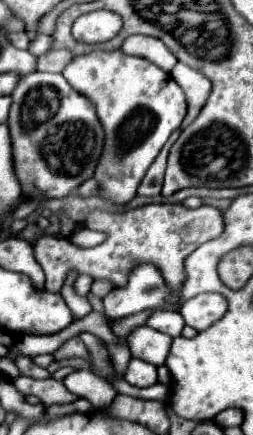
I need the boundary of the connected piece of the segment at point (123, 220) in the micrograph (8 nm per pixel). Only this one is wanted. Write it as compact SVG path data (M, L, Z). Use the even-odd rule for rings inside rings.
M152 203L120 213L102 212L95 216L95 212L92 212L86 218L85 224L91 230L104 231L106 241L96 247L82 249L72 245L68 239L44 235L34 245L34 257L46 273L46 289L58 293L62 289L64 275L72 269L76 269L78 273L92 275L94 279L108 279L116 287L124 287L128 283L128 273L132 271L132 267L142 263L152 263L160 269L166 285L172 291L180 291L186 277L184 259L202 243L220 237L220 233L224 231L222 211L210 205L188 209L184 205Z

